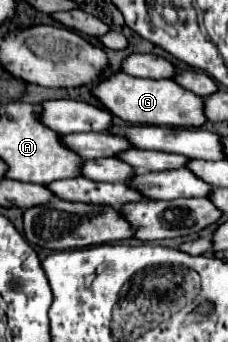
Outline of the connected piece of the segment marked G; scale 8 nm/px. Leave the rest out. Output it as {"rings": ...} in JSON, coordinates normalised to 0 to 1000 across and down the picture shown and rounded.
{"rings":[[[553,213],[491,219],[412,254],[412,278],[456,313],[579,365],[728,365],[728,371],[886,371],[912,348],[895,336],[895,289],[825,260],[781,254],[754,231],[605,231]]]}

